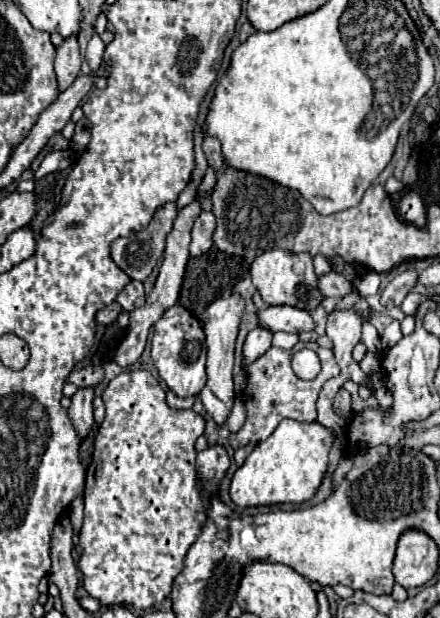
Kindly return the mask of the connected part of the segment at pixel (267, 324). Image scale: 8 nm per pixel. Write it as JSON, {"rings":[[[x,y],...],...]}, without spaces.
{"rings":[[[268,306],[258,310],[258,324],[270,332],[292,332],[300,334],[312,330],[312,318],[306,310],[294,306]]]}

